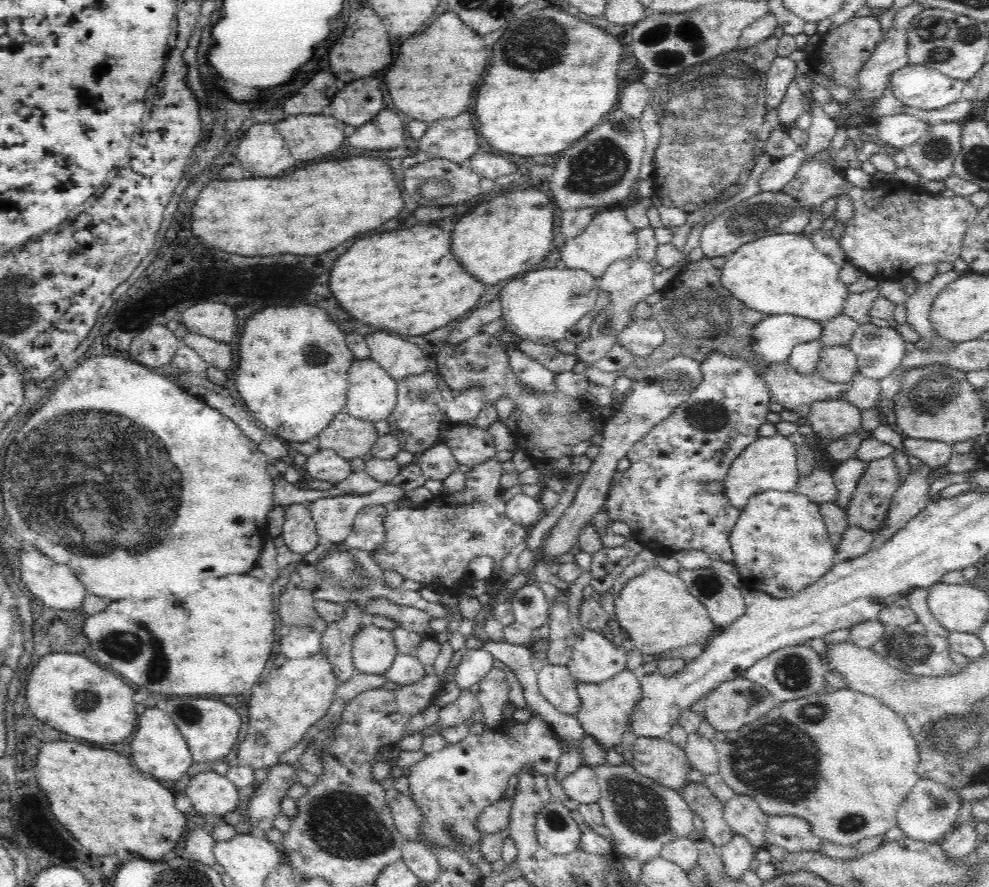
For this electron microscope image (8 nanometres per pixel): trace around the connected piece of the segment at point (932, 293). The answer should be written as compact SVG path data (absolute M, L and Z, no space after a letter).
M953 269L945 273L938 271L929 282L920 284L916 292L908 297L904 303L907 310L907 322L919 334L920 339L927 339L935 344L938 338L937 332L933 330L929 321L932 303L950 282L958 280L963 275L960 271Z

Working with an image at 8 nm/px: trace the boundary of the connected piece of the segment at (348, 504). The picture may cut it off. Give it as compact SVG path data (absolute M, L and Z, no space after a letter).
M386 483L371 494L319 498L307 505L319 536L329 543L341 543L351 534L356 515L362 508L376 504L384 506L400 500L404 494L400 486Z

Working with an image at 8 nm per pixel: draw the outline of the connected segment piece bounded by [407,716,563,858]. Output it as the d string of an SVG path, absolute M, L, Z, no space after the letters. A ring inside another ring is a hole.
M533 716L528 722L513 722L507 731L502 723L493 729L485 728L481 734L469 733L466 740L426 755L410 768L407 791L420 807L420 841L426 847L448 847L467 858L471 846L481 842L483 836L476 828L477 818L487 806L502 799L509 787L508 780L526 766L535 768L544 777L554 776L562 751L557 733L544 719ZM449 828L458 840L447 834Z

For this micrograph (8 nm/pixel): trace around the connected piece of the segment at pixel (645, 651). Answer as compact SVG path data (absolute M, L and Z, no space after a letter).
M657 564L632 578L621 590L620 596L615 599L616 621L628 632L633 648L644 656L703 643L720 630L712 622L704 604L687 590L679 575Z

